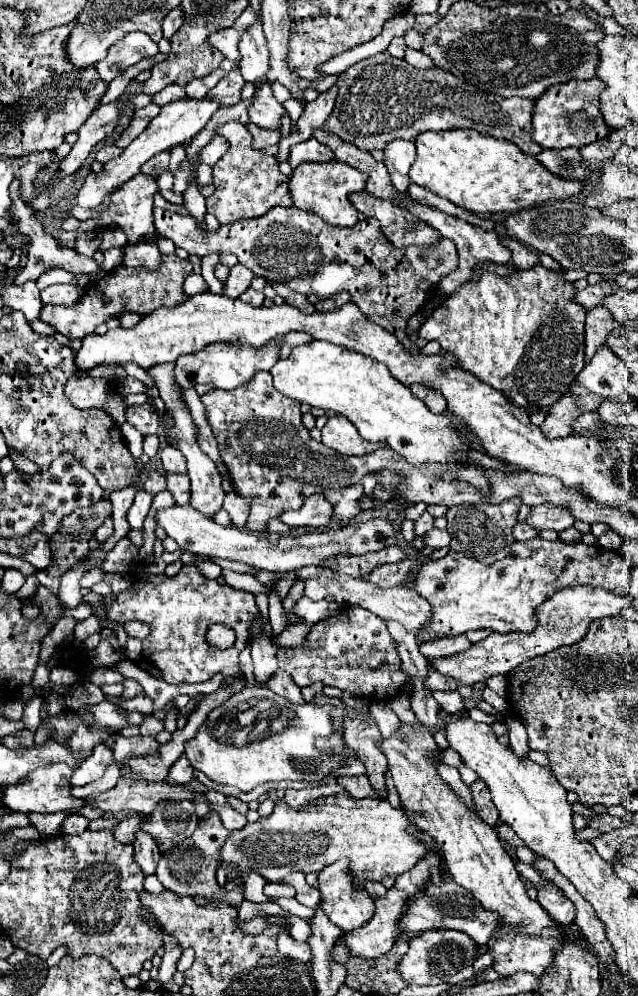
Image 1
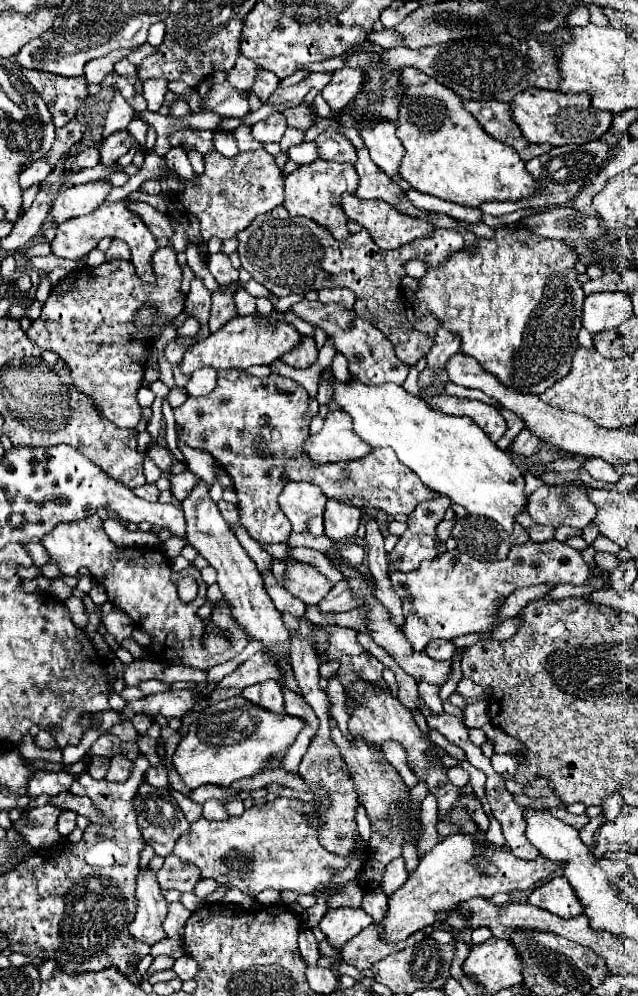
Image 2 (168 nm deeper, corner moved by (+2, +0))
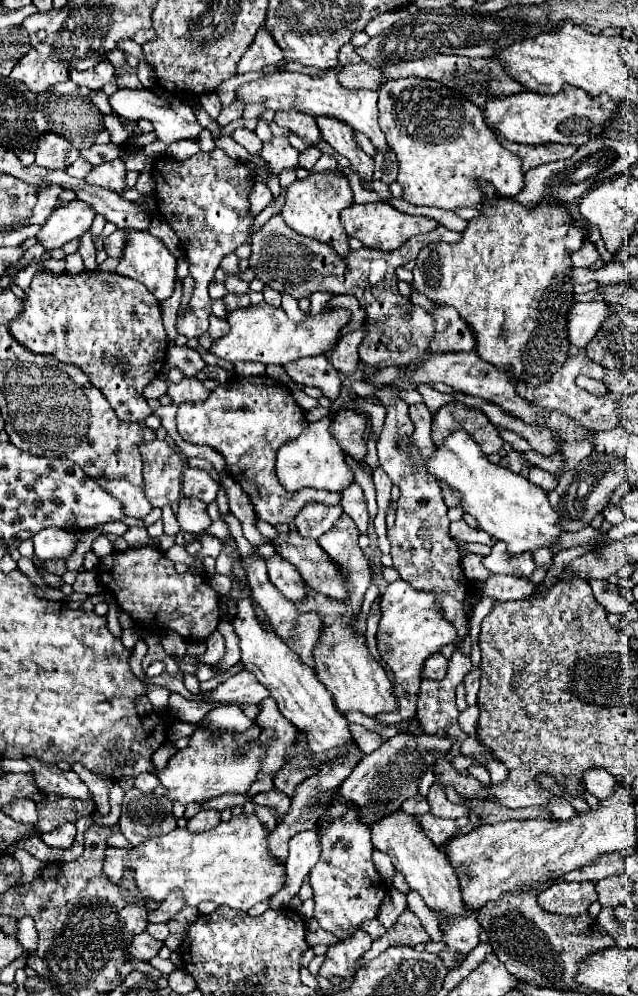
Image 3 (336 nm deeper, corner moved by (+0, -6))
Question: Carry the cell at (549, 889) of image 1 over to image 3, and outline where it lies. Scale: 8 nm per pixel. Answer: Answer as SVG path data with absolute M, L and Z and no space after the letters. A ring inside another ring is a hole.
M594 881L584 883L554 883L548 889L540 891L538 903L542 909L558 915L578 915L586 913L588 905L596 901L596 889Z

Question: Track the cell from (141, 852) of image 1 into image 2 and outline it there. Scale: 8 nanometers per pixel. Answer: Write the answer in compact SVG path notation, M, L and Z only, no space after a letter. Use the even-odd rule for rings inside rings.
M150 867L138 871L136 879L136 917L130 923L130 931L140 941L154 945L166 937L162 921L166 919L168 903L160 893L156 873Z

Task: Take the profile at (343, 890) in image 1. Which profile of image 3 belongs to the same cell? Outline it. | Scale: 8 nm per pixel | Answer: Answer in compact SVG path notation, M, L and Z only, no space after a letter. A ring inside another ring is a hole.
M362 929L358 935L346 939L346 941L340 941L338 945L330 945L328 955L326 955L326 963L322 965L320 975L326 979L354 977L354 973L358 969L358 959L370 949L370 945L372 945L370 935L364 935Z

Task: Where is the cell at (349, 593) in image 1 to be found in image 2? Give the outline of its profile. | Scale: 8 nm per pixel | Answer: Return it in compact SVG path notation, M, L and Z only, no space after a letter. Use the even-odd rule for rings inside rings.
M292 563L286 567L286 585L294 597L302 599L306 605L318 605L328 591L334 587L328 577L324 577L318 569L304 563Z

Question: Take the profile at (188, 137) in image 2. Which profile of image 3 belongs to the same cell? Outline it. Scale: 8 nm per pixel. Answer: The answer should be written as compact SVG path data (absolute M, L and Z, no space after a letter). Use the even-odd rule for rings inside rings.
M118 87L116 93L112 93L110 97L110 105L112 109L124 117L124 119L130 119L130 121L138 121L138 119L148 119L152 125L154 125L154 131L156 131L156 141L146 145L144 147L144 153L152 159L164 155L166 151L166 145L170 145L172 141L180 141L180 139L190 139L190 137L196 137L202 127L196 119L194 109L188 107L186 101L176 101L176 103L166 103L164 99L160 99L158 95L154 95L152 91L148 89L140 89L140 91L132 91L132 89L122 89Z

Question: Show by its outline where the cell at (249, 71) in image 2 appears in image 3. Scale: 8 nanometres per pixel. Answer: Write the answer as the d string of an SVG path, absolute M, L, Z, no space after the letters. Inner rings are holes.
M260 27L252 45L246 49L238 63L238 73L248 73L248 71L260 71L262 67L270 63L282 61L282 49L278 49L278 43L272 39L272 35Z

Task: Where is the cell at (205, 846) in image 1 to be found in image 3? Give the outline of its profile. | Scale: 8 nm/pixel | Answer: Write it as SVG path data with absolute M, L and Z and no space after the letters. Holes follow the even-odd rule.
M174 893L174 897L168 897L166 903L162 903L152 915L148 915L148 923L164 923L170 917L174 917L184 907L182 893Z

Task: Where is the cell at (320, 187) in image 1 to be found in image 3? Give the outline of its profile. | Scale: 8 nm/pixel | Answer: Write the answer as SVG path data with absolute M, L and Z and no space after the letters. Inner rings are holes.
M336 169L336 171L326 171L326 173L310 173L308 179L294 181L288 187L282 219L296 233L322 241L334 247L334 251L340 257L346 257L350 253L350 247L348 247L348 235L340 223L340 211L350 205L352 205L352 189L342 171Z

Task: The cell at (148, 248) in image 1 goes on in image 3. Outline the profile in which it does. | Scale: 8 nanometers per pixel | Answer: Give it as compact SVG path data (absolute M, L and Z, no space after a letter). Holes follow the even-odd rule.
M122 229L114 231L110 237L104 237L104 251L110 257L122 257L122 249L124 249L124 241L126 241L126 233Z

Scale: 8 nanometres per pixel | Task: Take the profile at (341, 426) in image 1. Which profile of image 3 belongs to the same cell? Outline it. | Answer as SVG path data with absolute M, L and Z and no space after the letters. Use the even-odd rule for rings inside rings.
M332 415L310 423L308 429L302 431L302 435L278 449L278 459L276 459L276 475L282 483L282 487L290 493L296 493L304 487L320 489L320 491L340 491L342 487L350 485L354 481L352 471L348 469L344 461L344 451L340 445L336 445L332 433L330 433L330 423Z

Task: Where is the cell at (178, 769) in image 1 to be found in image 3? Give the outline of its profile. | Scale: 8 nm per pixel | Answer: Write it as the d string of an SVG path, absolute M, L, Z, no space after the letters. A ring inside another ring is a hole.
M142 773L142 775L138 775L134 779L134 787L144 791L144 793L150 793L150 791L154 791L158 787L158 777L154 773Z

